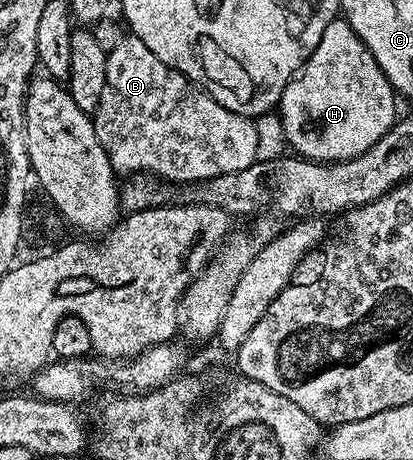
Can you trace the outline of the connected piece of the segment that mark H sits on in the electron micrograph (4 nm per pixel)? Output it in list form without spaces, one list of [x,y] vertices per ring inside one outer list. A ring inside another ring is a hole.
[[[336,17],[325,25],[317,49],[285,85],[277,114],[283,123],[286,146],[299,158],[345,163],[363,155],[395,124],[395,99],[397,93],[365,41],[353,33],[346,19]]]

